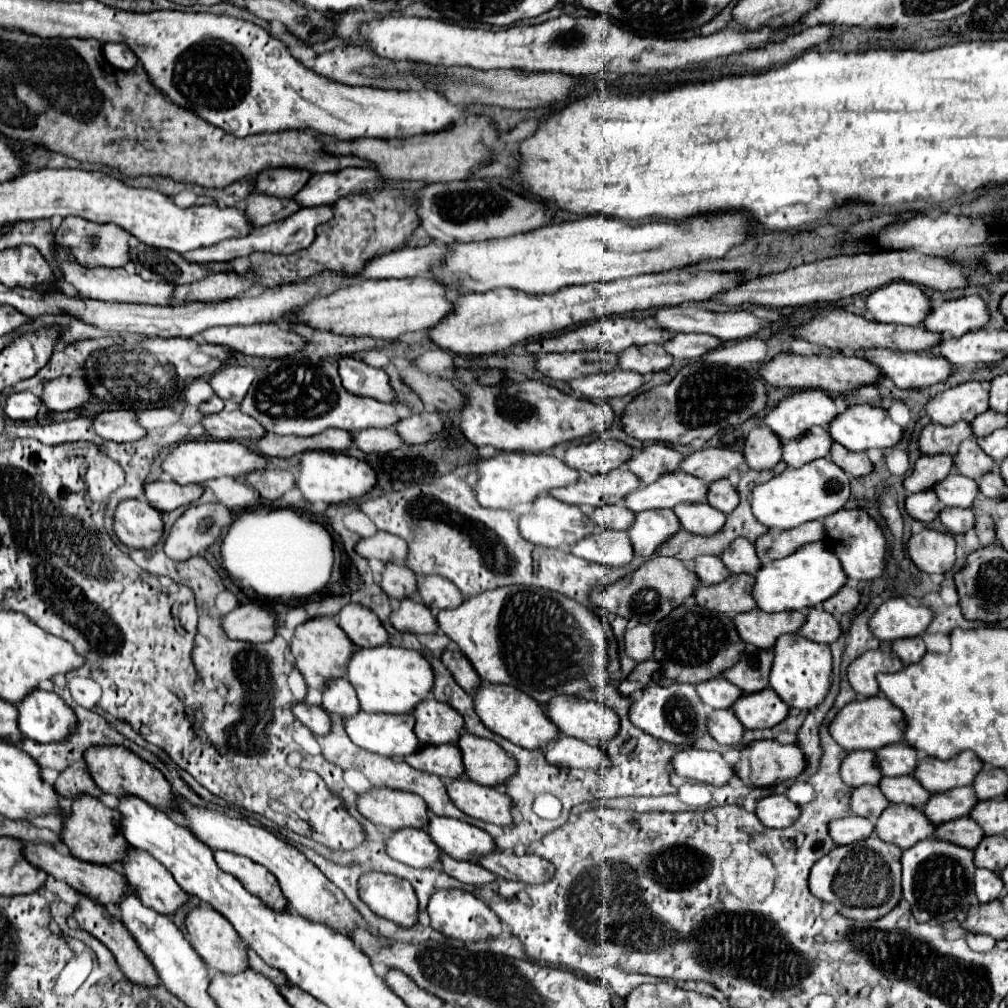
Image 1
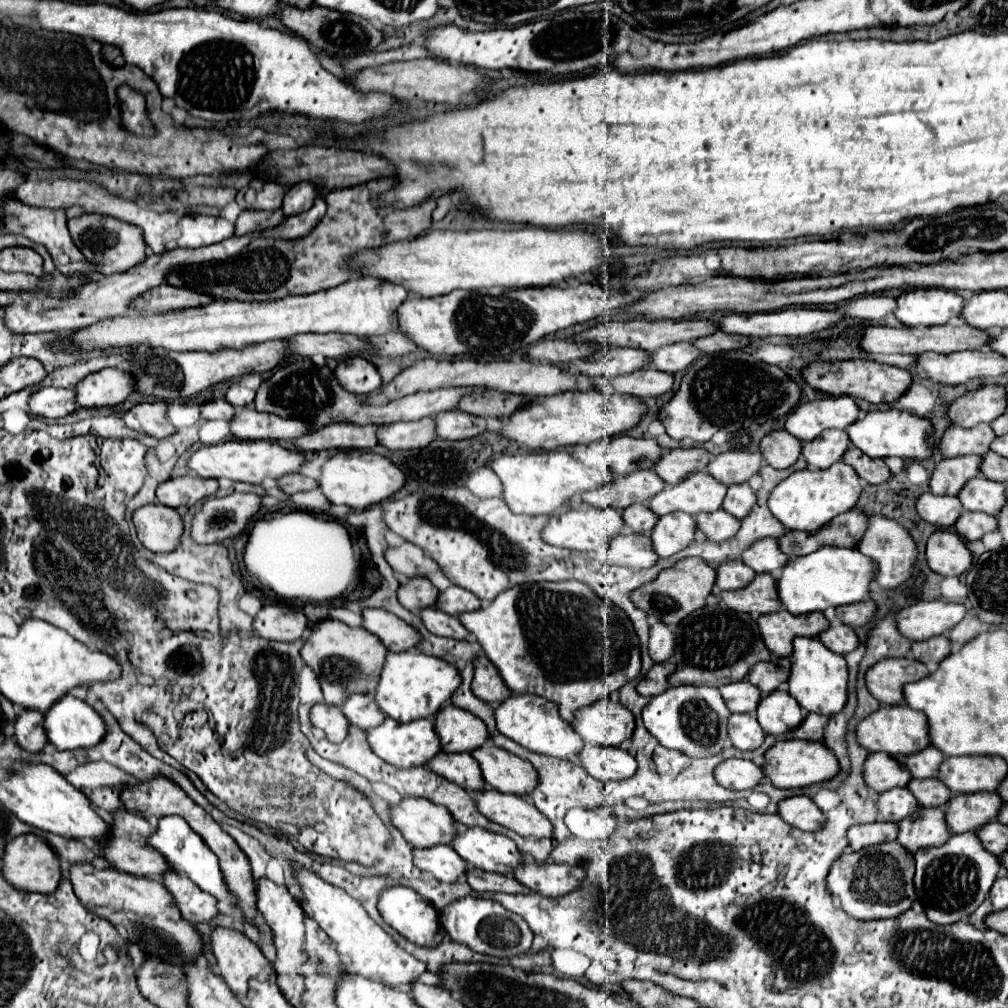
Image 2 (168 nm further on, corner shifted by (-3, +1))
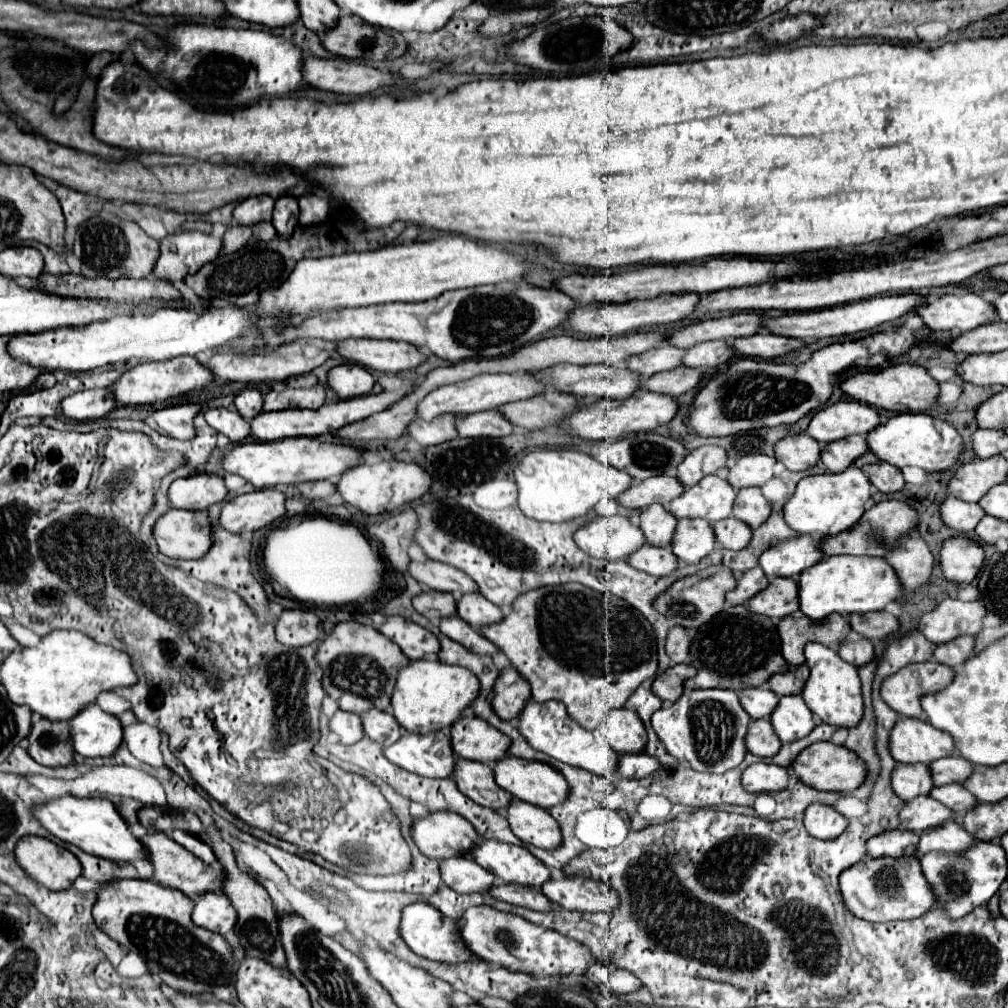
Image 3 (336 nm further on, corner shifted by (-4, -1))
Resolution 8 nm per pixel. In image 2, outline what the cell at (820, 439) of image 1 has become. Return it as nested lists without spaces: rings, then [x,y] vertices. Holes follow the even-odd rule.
[[[828,430],[824,436],[802,444],[802,458],[808,468],[828,468],[830,464],[842,460],[842,454],[850,446],[848,434],[844,430]]]

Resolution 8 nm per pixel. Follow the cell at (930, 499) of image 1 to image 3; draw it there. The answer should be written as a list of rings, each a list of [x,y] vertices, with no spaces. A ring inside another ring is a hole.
[[[947,496],[941,504],[941,518],[943,522],[957,530],[957,532],[971,532],[979,524],[979,520],[985,516],[985,510],[979,504],[963,502],[955,496]]]

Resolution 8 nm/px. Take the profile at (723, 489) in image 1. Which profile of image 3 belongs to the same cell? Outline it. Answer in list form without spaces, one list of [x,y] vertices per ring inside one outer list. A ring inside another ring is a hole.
[[[745,488],[739,490],[737,502],[733,506],[733,516],[749,524],[753,530],[759,528],[771,514],[769,500],[761,494],[759,488]]]

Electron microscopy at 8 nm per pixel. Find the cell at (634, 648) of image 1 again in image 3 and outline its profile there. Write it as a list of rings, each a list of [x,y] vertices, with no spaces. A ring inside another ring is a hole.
[[[675,626],[669,630],[669,636],[667,636],[667,654],[669,658],[679,664],[679,662],[685,662],[687,656],[689,656],[689,648],[691,648],[691,638],[687,634],[685,628],[681,626]]]

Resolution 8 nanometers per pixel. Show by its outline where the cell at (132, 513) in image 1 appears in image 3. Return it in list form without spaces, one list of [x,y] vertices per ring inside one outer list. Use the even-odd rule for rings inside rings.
[[[171,508],[163,518],[159,518],[153,534],[161,552],[185,560],[205,556],[213,542],[207,510],[191,512]]]

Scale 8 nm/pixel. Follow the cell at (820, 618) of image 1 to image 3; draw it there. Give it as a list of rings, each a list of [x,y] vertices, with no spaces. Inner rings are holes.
[[[855,636],[853,640],[845,640],[839,648],[839,656],[853,664],[853,666],[865,666],[869,662],[875,660],[875,648],[871,644],[871,640],[863,638],[863,636]]]

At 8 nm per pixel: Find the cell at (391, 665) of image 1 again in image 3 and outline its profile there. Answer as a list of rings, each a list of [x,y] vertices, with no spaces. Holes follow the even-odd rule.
[[[423,658],[417,662],[411,662],[407,668],[403,668],[397,676],[397,686],[391,698],[393,716],[395,720],[407,730],[415,734],[429,734],[437,730],[449,730],[453,722],[461,718],[461,712],[479,696],[479,680],[473,672],[461,668],[443,664],[437,658]]]

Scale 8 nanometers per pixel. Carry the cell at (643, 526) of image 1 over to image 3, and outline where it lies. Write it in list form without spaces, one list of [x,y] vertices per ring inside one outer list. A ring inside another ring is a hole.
[[[681,518],[673,540],[673,554],[685,564],[699,564],[715,548],[713,524],[699,518]]]

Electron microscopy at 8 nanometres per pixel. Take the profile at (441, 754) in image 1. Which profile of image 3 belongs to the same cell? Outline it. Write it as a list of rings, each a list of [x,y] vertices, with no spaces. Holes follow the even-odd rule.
[[[457,758],[457,772],[453,772],[453,780],[465,796],[485,808],[503,812],[511,804],[511,794],[497,786],[493,768],[487,764]]]

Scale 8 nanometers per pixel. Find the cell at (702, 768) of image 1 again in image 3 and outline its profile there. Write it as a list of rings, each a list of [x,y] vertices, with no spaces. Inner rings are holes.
[[[773,762],[751,764],[743,774],[743,786],[749,792],[779,792],[785,790],[791,780],[791,772],[785,766]]]

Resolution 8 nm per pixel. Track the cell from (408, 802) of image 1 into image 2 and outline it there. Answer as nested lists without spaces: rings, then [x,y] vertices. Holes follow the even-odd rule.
[[[404,798],[398,804],[390,806],[390,820],[392,824],[402,832],[402,836],[414,846],[414,848],[430,848],[436,844],[450,844],[452,832],[456,832],[452,814],[426,798]]]

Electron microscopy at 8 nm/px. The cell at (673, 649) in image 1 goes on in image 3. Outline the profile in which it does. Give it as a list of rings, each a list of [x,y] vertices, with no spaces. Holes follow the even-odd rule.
[[[731,606],[713,618],[709,626],[703,626],[693,638],[689,662],[697,666],[697,676],[685,682],[687,690],[727,688],[739,692],[745,688],[763,686],[773,674],[781,674],[791,668],[781,654],[777,624],[767,616],[753,614],[747,606]]]

